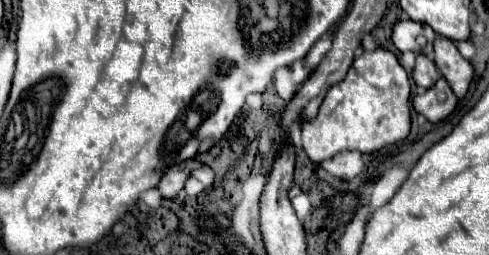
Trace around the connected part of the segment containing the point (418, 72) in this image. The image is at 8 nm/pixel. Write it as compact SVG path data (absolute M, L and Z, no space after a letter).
M418 54L418 56L416 56L416 68L414 68L414 72L412 72L412 78L414 78L416 86L430 88L430 86L440 78L440 74L438 74L434 62L432 62L428 56Z

